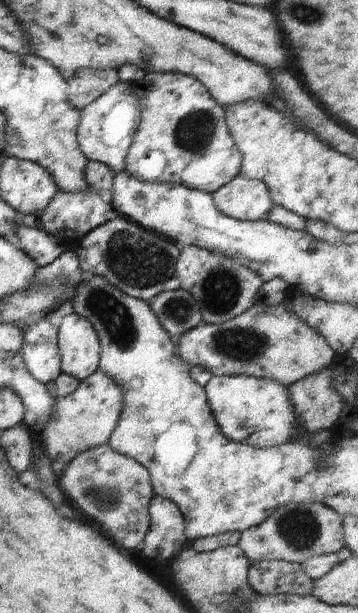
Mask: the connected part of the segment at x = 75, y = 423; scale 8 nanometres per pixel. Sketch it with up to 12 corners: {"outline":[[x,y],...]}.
{"outline":[[98,370],[55,398],[38,427],[64,467],[108,442],[120,419],[120,385]]}

